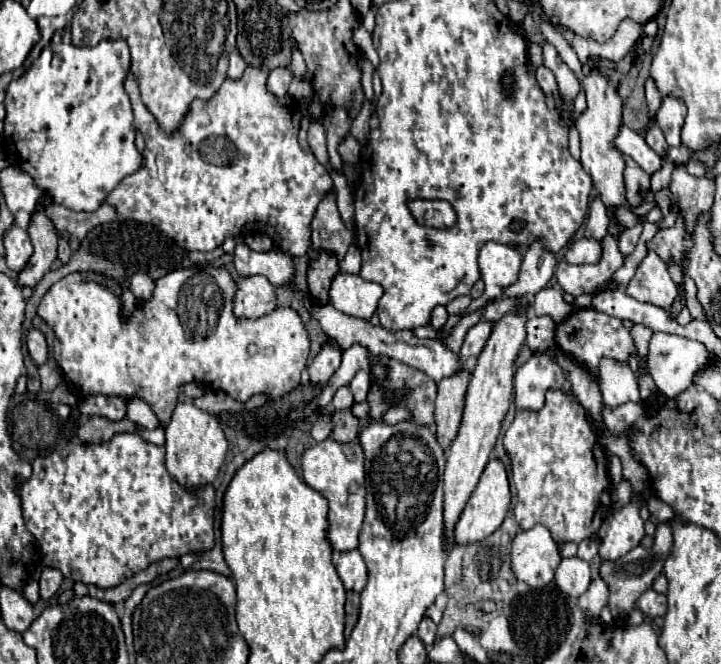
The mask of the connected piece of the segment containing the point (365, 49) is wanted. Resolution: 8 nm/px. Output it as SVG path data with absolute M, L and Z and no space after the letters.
M359 23L357 27L353 27L353 43L361 49L361 53L377 67L377 63L379 63L379 57L377 57L377 51L375 51L375 47L373 47L373 41L371 41L371 35L369 35L369 31Z

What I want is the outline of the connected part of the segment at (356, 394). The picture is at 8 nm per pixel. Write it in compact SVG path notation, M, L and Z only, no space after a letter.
M365 370L357 372L353 380L349 384L352 391L354 401L356 403L366 401L368 390L370 386L370 375Z

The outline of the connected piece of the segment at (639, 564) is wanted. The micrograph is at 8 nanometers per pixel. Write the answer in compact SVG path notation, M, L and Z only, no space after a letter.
M661 523L657 527L655 545L651 549L645 549L645 547L639 545L639 547L631 549L627 555L623 555L621 559L617 559L617 561L601 559L599 577L603 577L603 581L607 581L607 587L611 589L607 607L611 609L613 617L617 617L617 619L625 617L633 609L633 605L639 599L639 595L645 593L647 589L651 589L653 579L663 571L663 563L669 557L669 551L671 551L671 527L667 523Z

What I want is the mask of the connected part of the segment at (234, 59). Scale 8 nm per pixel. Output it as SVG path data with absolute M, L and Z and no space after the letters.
M233 51L231 53L231 61L229 61L229 73L227 73L227 77L233 79L233 81L239 81L239 77L243 77L245 67L247 67L245 61L239 57L237 51Z

